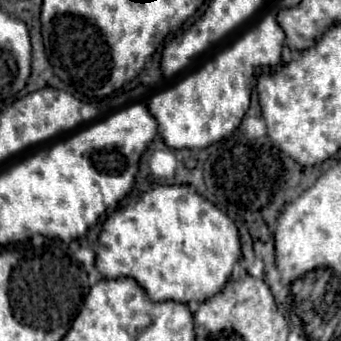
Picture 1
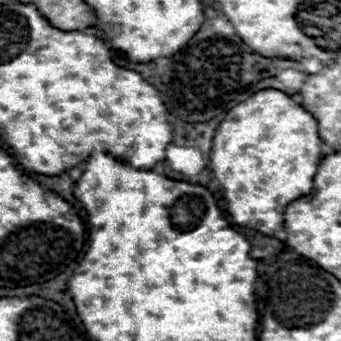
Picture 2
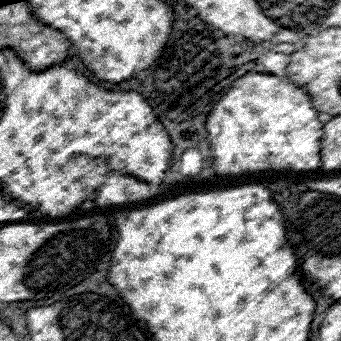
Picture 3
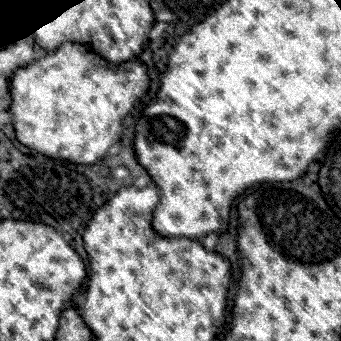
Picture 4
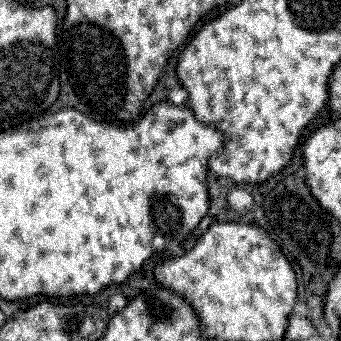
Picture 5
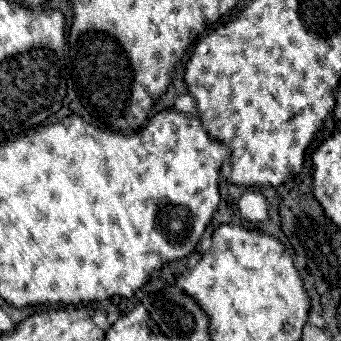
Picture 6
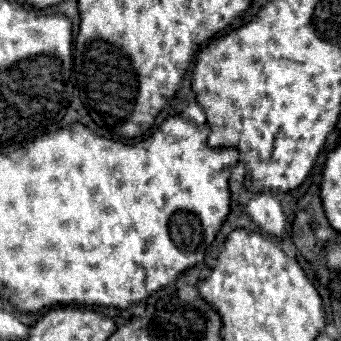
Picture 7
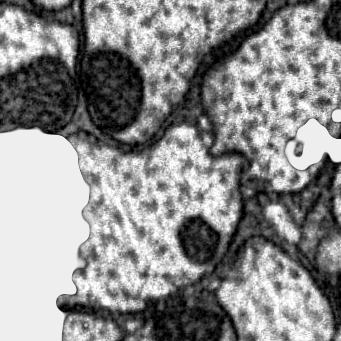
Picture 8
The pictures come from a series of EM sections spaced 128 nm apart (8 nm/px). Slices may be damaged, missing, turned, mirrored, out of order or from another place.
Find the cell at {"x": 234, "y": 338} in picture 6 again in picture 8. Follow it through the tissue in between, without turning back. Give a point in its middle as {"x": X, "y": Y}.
{"x": 283, "y": 322}

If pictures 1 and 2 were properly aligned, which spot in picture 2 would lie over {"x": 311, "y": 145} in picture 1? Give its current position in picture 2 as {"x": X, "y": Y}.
{"x": 176, "y": 21}

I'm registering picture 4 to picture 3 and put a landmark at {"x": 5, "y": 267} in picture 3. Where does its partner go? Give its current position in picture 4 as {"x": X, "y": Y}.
{"x": 332, "y": 285}

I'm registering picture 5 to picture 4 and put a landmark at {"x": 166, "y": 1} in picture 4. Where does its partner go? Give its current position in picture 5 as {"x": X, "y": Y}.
{"x": 88, "y": 319}

